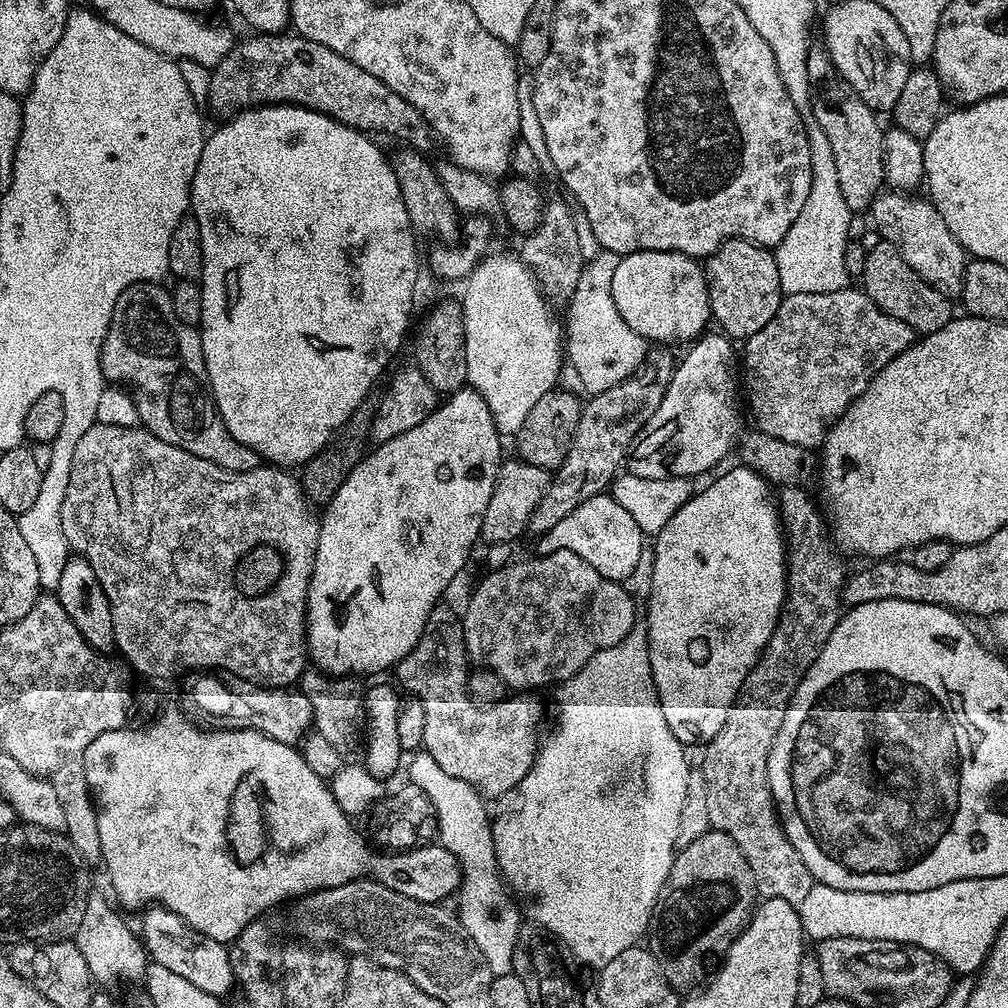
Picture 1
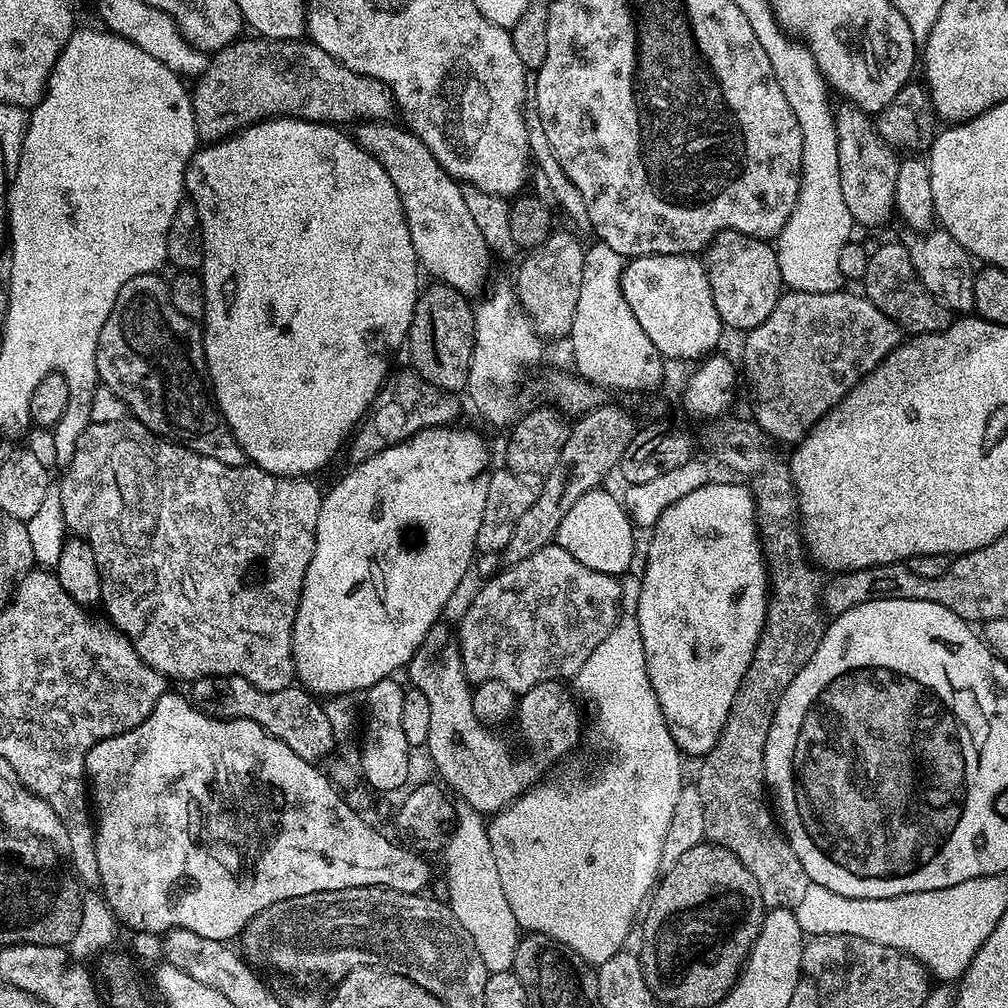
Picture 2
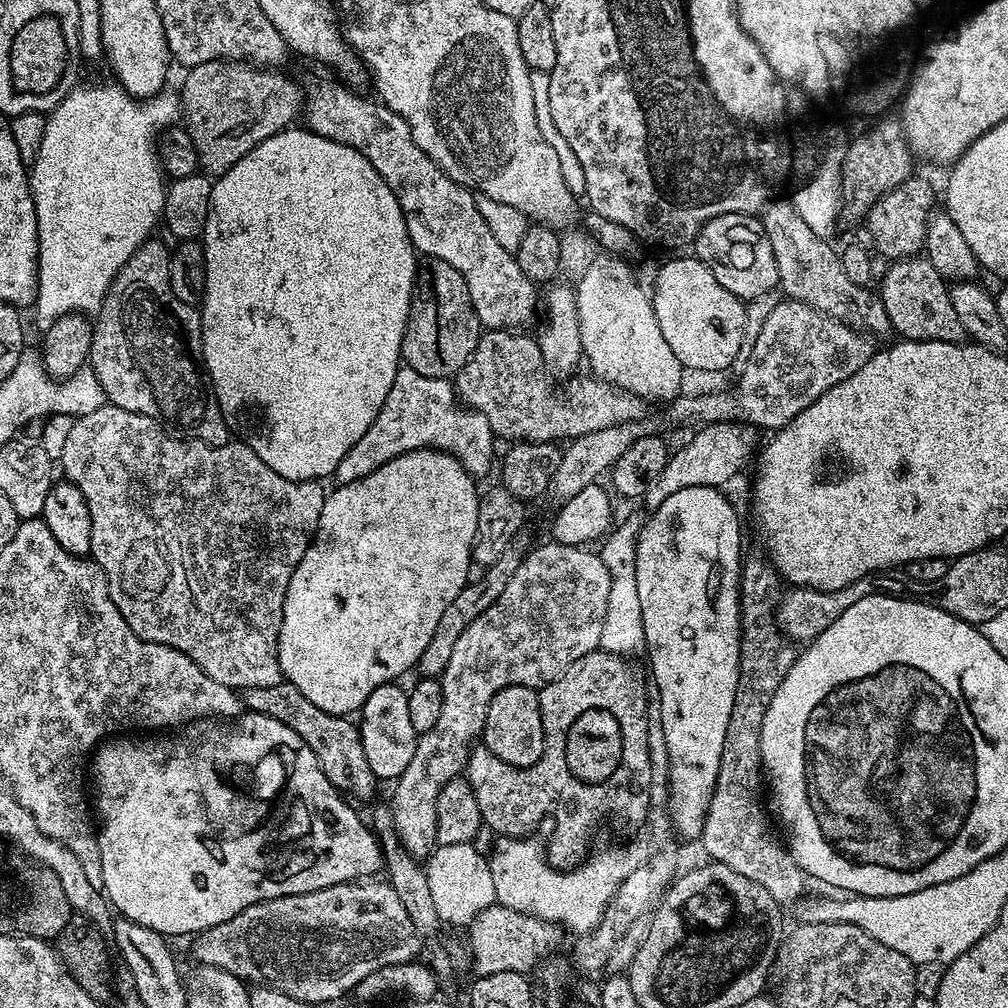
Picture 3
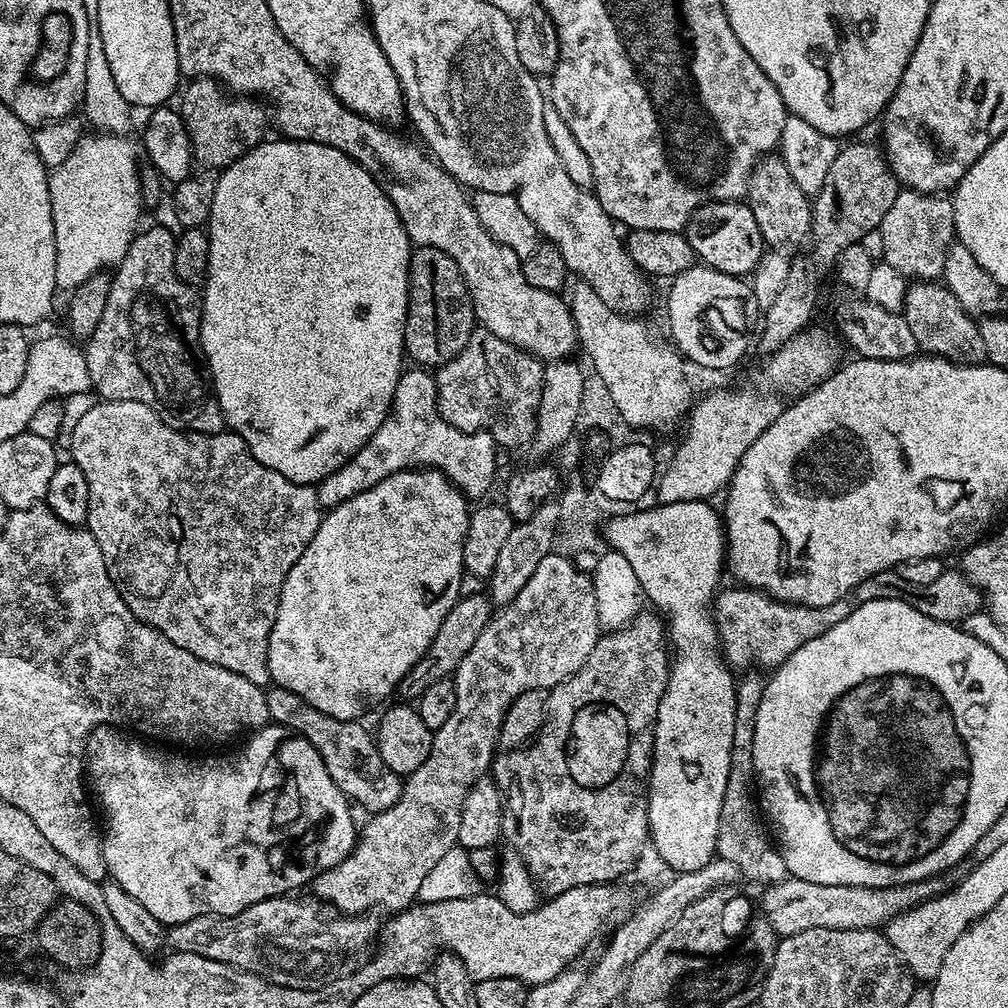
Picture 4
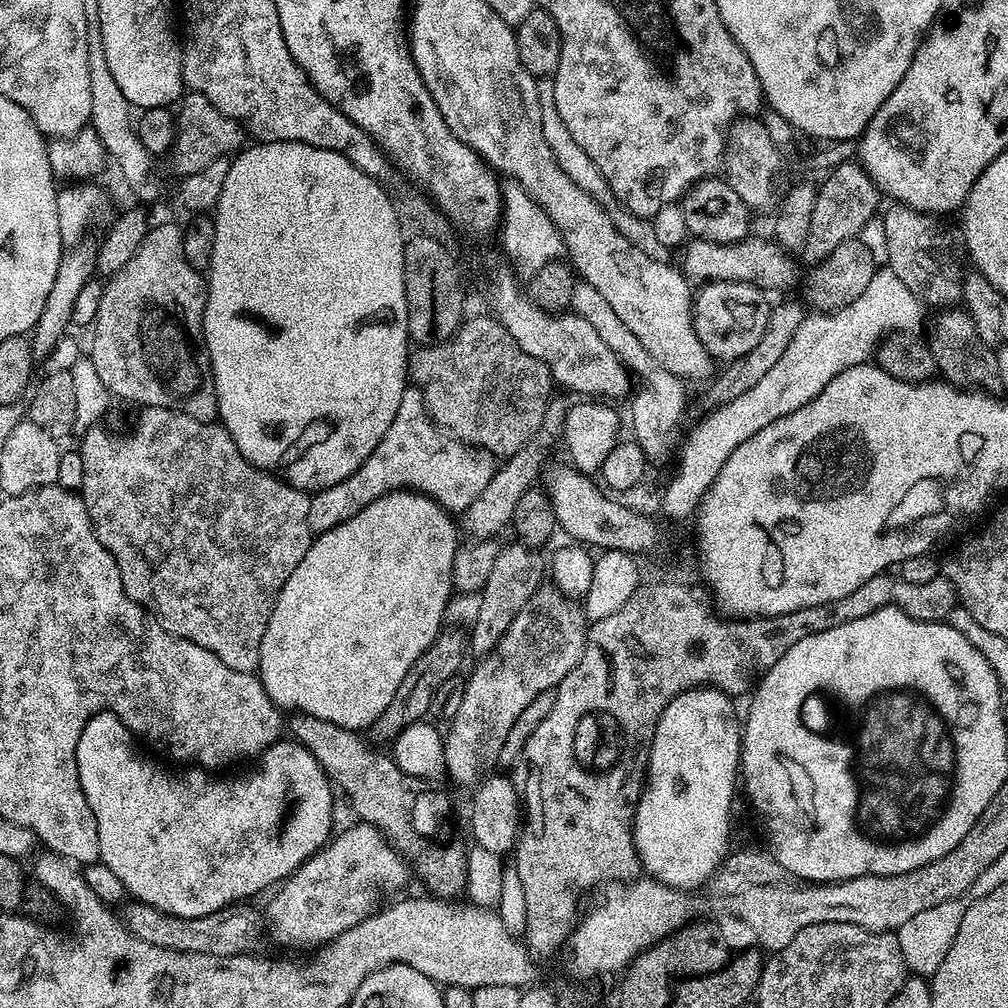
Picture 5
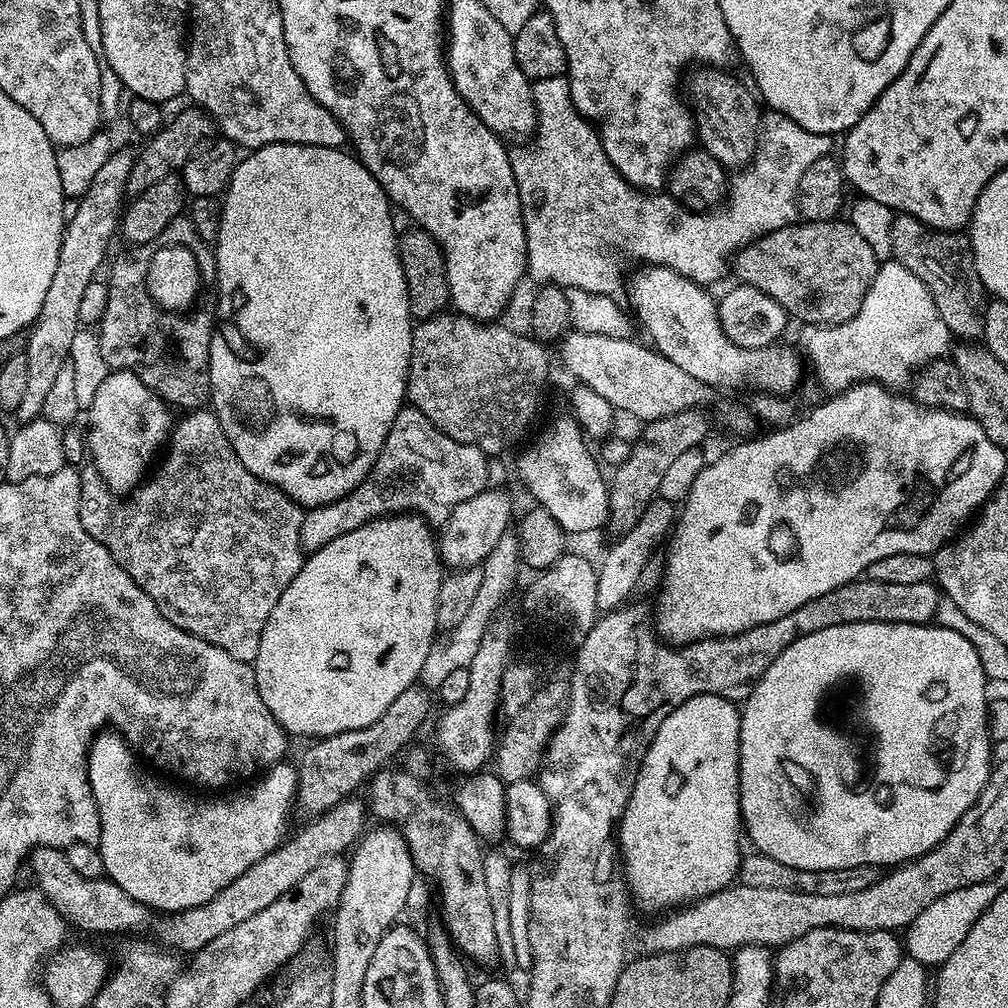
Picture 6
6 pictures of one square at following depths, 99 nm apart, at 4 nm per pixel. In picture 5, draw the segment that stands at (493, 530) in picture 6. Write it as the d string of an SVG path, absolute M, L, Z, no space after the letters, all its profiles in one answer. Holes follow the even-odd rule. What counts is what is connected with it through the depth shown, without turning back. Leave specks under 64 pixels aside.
M556 398L549 399L548 407L544 410L544 421L542 426L538 426L536 435L497 467L486 490L482 490L482 494L478 494L478 498L474 498L474 502L470 502L468 509L462 513L462 532L463 535L465 532L465 537L496 538L503 528L507 529L511 525L514 510L518 510L518 498L522 498L522 494L526 494L530 488L537 487L542 476L540 463L543 462L544 455L563 437L568 407L567 403Z

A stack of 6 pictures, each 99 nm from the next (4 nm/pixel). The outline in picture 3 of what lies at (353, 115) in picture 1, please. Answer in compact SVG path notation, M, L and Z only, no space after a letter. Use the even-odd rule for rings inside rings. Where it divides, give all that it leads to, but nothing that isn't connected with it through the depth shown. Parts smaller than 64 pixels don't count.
M211 60L210 62L202 62L198 66L187 69L187 71L183 73L185 75L184 89L179 89L178 92L179 99L182 101L182 120L188 129L190 138L194 142L194 150L200 159L199 167L203 169L205 173L219 174L230 170L230 166L234 166L234 162L238 162L244 158L246 154L250 154L250 150L254 150L254 146L266 142L266 138L270 138L274 134L283 132L285 128L289 127L289 125L295 121L292 120L295 116L297 119L297 117L301 115L306 99L305 93L302 91L302 88L300 92L299 86L296 85L286 73L280 71L284 70L269 70L264 66L253 66L249 64L247 60Z

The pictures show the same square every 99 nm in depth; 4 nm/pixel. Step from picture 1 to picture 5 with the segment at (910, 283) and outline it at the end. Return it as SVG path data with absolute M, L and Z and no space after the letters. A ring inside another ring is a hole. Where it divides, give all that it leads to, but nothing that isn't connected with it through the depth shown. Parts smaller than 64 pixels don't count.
M953 306L935 313L932 320L932 329L926 335L928 348L934 354L934 362L939 375L949 384L955 384L958 388L969 390L996 390L1000 388L1000 375L998 374L998 358L996 349L991 348L986 342L982 342L982 337L978 335L978 330L974 330L974 322L970 319L967 311L963 307Z

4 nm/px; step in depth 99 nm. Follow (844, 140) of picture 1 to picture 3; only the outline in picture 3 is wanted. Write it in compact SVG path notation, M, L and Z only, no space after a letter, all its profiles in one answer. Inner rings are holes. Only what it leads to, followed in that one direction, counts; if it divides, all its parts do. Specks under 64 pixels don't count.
M913 178L902 182L894 190L890 190L876 201L873 208L868 209L866 225L872 235L871 247L877 253L888 256L889 261L903 260L905 256L915 256L924 248L924 239L928 233L928 222L933 215L932 203L938 196L924 180Z

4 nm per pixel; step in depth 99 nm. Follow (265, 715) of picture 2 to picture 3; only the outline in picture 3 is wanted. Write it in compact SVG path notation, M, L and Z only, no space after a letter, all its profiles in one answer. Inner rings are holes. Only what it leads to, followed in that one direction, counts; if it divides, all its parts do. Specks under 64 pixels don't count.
M287 682L261 688L245 688L242 692L242 704L247 711L267 714L290 726L290 730L300 735L306 746L314 750L320 769L341 793L353 792L358 799L364 800L378 787L376 775L370 770L370 762L366 762L366 750L362 750L360 729L353 721L351 724L351 719L318 710L318 706L314 706L314 702L310 702L310 698L302 694L302 690Z

